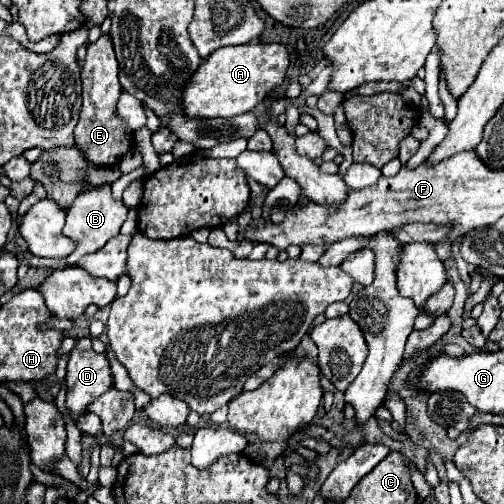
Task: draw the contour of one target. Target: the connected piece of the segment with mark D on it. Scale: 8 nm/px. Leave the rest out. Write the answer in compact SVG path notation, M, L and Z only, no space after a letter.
M79 338L75 348L69 352L65 380L67 380L67 408L71 410L73 420L77 420L81 414L85 414L87 406L113 386L113 376L111 376L111 368L107 364L107 358L105 358L105 354L93 352L91 338Z

